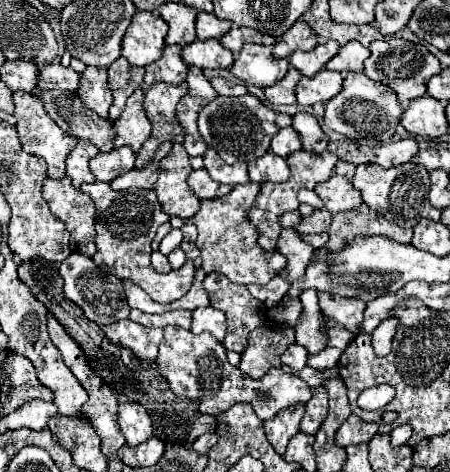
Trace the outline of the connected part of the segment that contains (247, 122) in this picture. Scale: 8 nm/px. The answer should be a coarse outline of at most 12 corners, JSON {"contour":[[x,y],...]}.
{"contour":[[216,97],[198,131],[226,163],[264,155],[290,125],[258,97]]}

